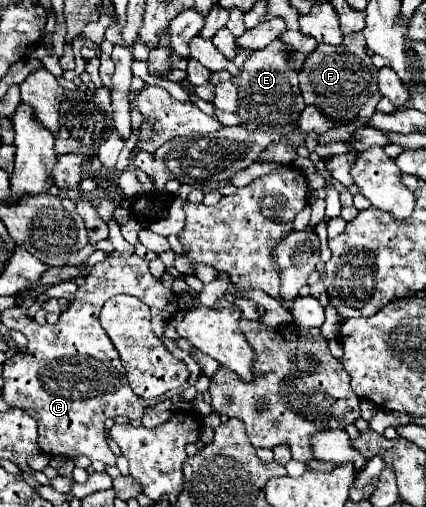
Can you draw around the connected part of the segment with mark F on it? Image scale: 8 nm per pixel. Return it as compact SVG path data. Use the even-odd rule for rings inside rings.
M362 33L346 35L340 47L332 47L328 43L318 45L314 55L306 59L302 71L298 73L302 97L306 99L308 105L320 107L320 111L324 111L334 119L352 121L354 117L358 117L360 107L368 101L368 97L374 95L374 91L378 91L376 85L378 69L372 65L370 57L366 55L364 45L366 41Z

